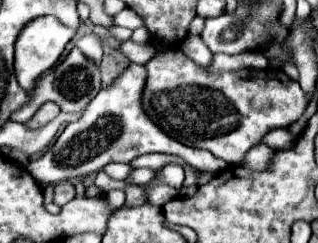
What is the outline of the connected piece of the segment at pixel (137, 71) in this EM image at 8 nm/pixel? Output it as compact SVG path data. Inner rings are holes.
M130 64L110 86L102 86L100 94L88 104L88 108L82 112L80 120L70 122L60 138L54 142L54 146L40 156L38 160L32 160L28 164L28 172L44 184L56 184L68 178L76 176L88 176L94 172L100 172L110 162L132 162L134 158L146 154L146 152L166 152L176 154L184 158L190 166L206 172L222 172L228 168L224 160L218 160L216 156L208 154L208 150L188 148L168 134L160 130L158 124L154 124L142 106L142 92L146 84L146 68L140 64Z

